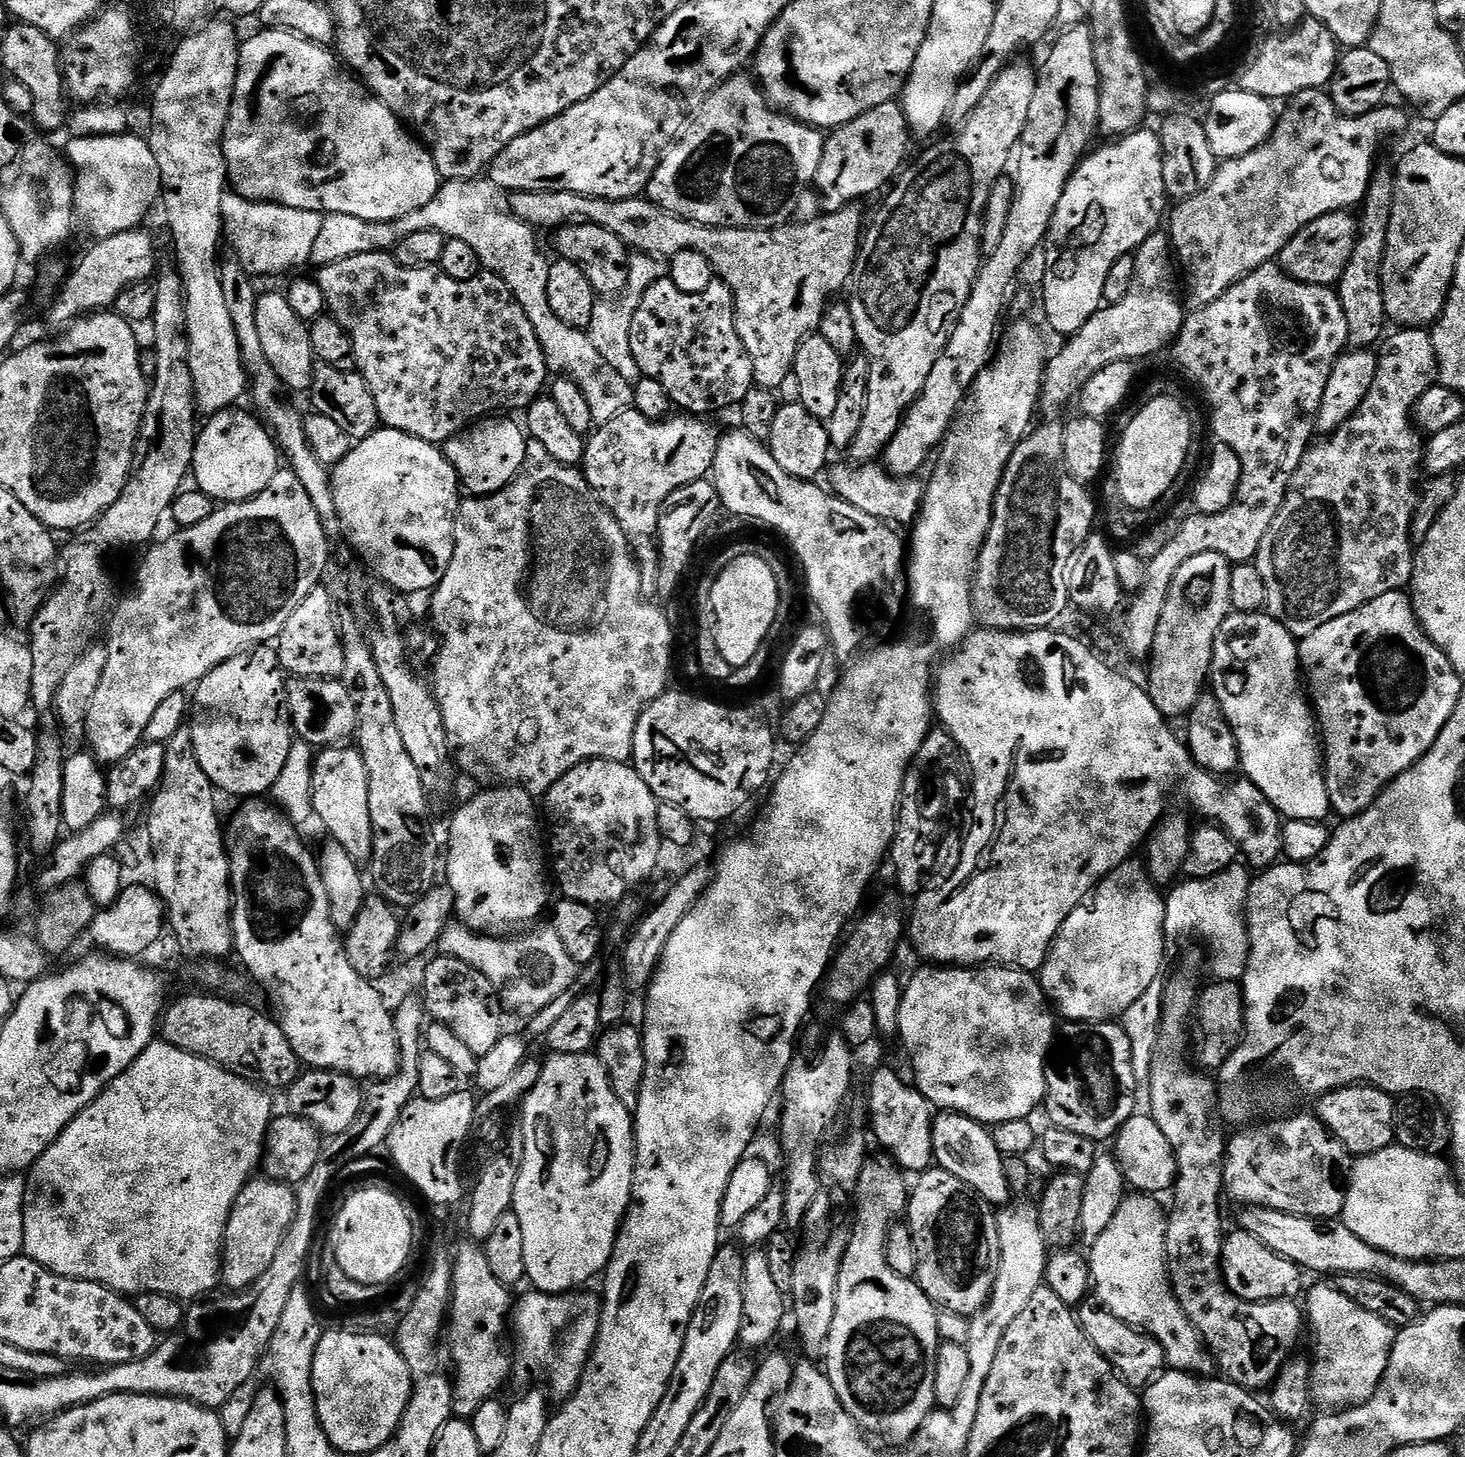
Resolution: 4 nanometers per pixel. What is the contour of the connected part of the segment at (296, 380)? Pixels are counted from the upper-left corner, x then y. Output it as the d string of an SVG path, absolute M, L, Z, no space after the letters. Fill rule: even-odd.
M261 291L257 295L258 302L258 335L262 342L262 350L266 353L266 362L274 366L274 374L283 382L289 393L307 393L312 387L312 375L316 369L316 355L310 346L310 327L294 309L290 307L287 295L280 292Z

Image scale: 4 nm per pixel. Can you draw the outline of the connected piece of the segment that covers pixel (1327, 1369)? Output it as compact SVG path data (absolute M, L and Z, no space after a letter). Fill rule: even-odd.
M1334 1286L1310 1289L1306 1312L1309 1317L1316 1316L1316 1356L1312 1366L1315 1403L1329 1404L1332 1410L1364 1404L1384 1376L1394 1339L1393 1325L1378 1318L1378 1314L1370 1314L1370 1310L1362 1310Z

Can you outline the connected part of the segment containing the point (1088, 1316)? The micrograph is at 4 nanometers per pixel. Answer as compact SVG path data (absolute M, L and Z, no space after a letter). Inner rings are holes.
M1084 1302L1079 1305L1080 1328L1098 1346L1098 1350L1114 1366L1114 1370L1128 1385L1137 1390L1143 1390L1165 1371L1166 1361L1162 1346L1147 1332L1139 1331L1132 1325L1122 1322L1117 1316L1103 1306L1097 1306L1092 1302Z

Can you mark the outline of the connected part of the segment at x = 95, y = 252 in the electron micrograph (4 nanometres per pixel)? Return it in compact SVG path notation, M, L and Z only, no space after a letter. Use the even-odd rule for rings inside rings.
M143 227L132 228L128 232L114 234L93 243L93 248L77 262L73 272L71 269L65 275L55 293L56 301L48 312L48 324L56 328L52 330L63 330L85 314L111 309L122 290L131 284L143 284L155 277L158 271L156 244L151 234L144 231Z

